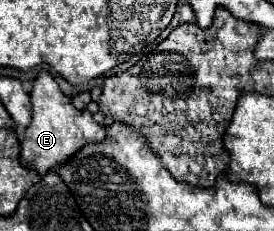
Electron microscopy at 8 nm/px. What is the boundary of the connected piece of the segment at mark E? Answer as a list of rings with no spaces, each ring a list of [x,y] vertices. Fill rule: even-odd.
[[[41,70],[39,76],[33,80],[31,88],[31,122],[25,128],[21,140],[21,162],[29,162],[39,174],[45,174],[53,166],[65,162],[65,158],[73,156],[81,146],[89,142],[99,142],[105,138],[105,128],[97,124],[89,110],[77,110],[71,100],[59,90],[57,82],[51,78],[49,72]]]

